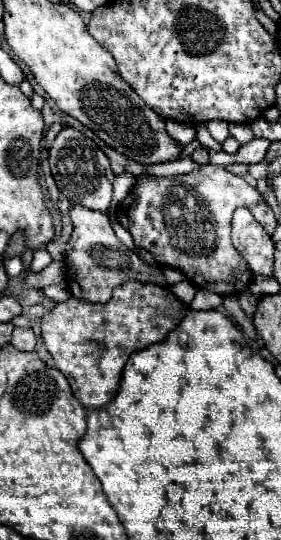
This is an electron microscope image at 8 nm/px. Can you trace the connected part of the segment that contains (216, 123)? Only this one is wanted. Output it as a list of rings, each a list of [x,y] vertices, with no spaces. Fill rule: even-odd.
[[[210,120],[206,126],[208,126],[214,140],[224,142],[228,138],[228,124],[224,120]]]

